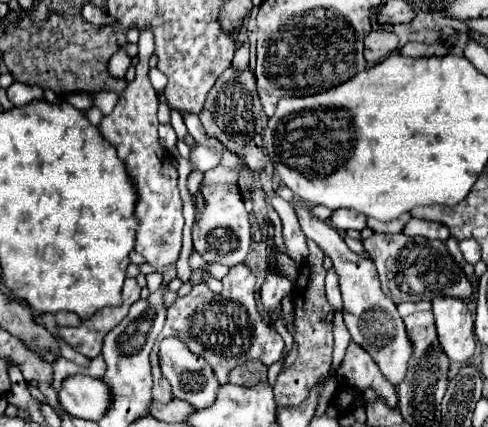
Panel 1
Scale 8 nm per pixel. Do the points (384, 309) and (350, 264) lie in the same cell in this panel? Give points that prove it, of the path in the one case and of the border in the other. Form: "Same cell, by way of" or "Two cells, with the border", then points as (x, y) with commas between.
Same cell, by way of (358, 274)

